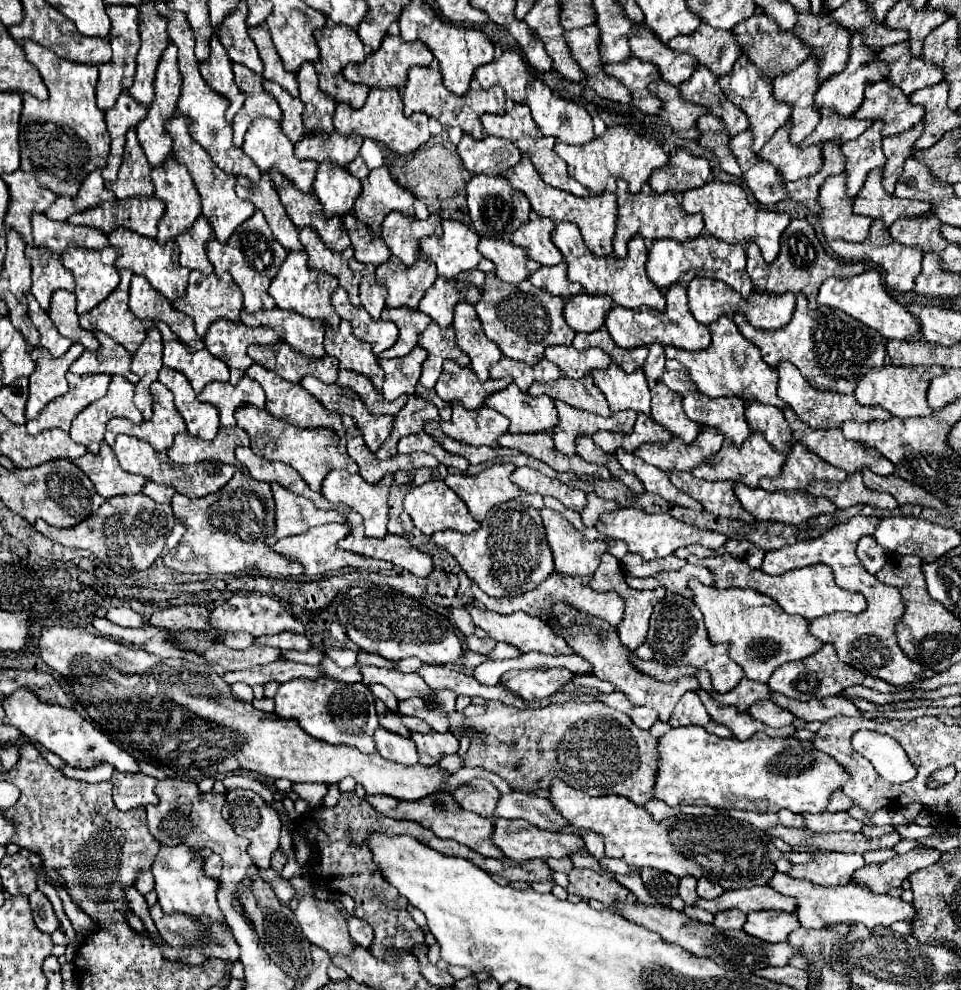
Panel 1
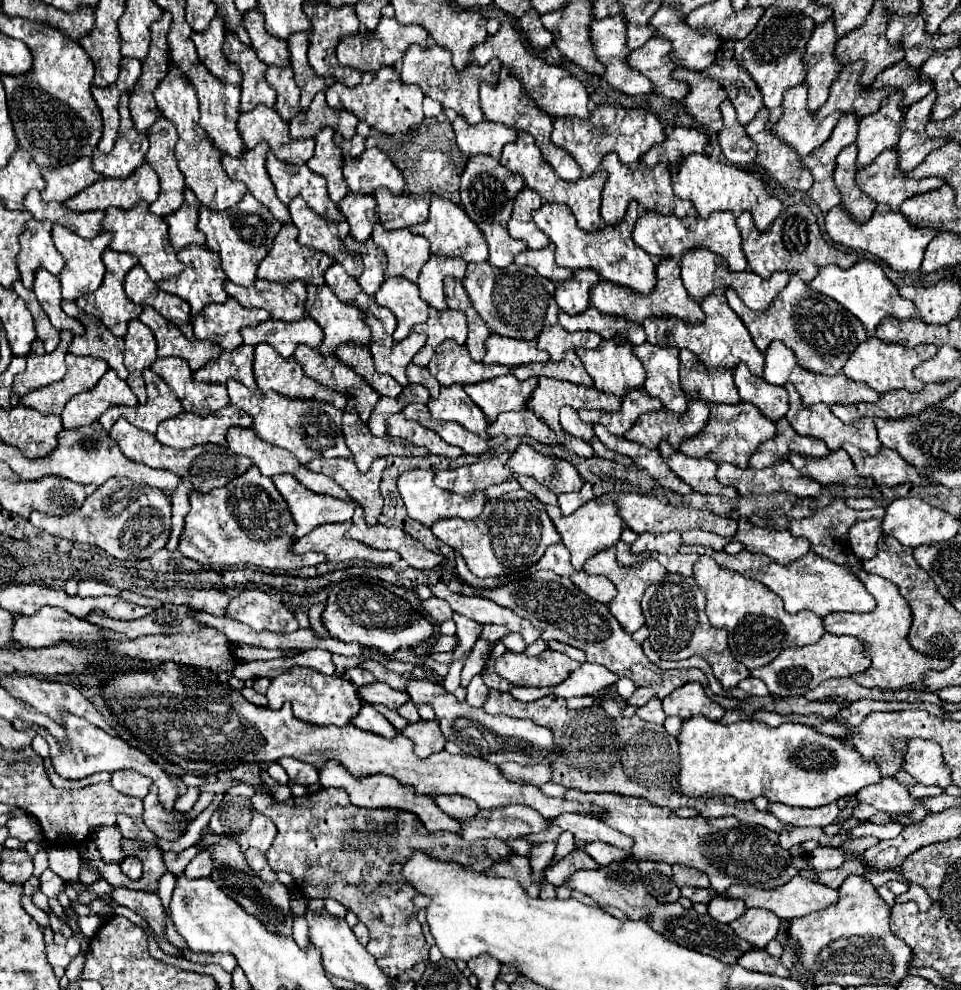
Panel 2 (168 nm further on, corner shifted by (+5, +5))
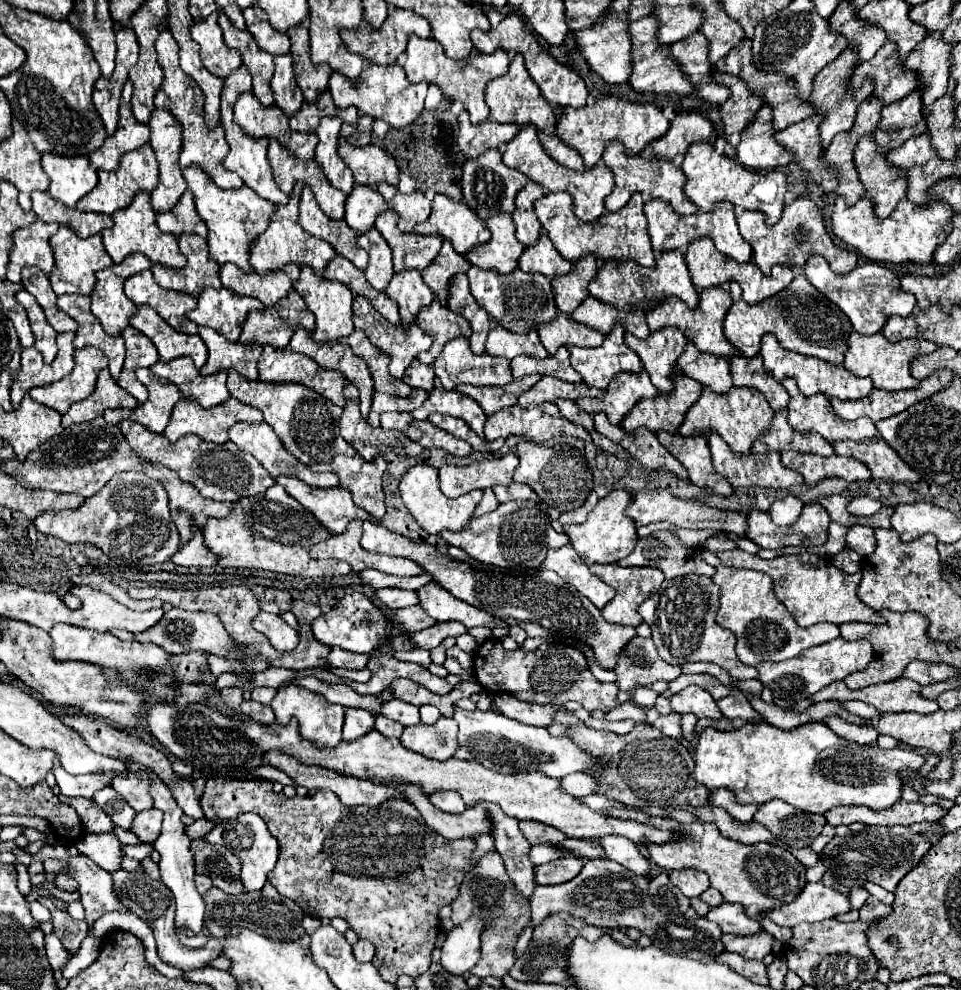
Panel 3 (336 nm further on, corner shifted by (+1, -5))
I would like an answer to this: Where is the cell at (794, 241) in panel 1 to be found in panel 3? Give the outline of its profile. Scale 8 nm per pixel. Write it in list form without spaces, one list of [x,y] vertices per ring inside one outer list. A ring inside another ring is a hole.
[[[808,198],[790,200],[784,206],[782,218],[774,226],[764,226],[764,214],[760,214],[760,212],[742,212],[738,216],[738,228],[740,228],[740,234],[746,238],[746,242],[752,246],[754,264],[766,276],[770,276],[772,266],[788,266],[800,274],[802,268],[806,266],[808,258],[814,254],[824,256],[828,260],[832,272],[836,272],[836,274],[848,274],[850,270],[854,270],[858,266],[858,254],[846,252],[832,242],[832,238],[828,236],[828,232],[824,228],[822,214],[818,212],[816,204]]]

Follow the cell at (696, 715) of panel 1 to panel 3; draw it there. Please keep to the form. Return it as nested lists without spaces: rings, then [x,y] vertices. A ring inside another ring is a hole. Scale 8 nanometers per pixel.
[[[688,686],[670,698],[670,706],[678,714],[694,714],[696,718],[722,718],[714,698],[700,686]]]

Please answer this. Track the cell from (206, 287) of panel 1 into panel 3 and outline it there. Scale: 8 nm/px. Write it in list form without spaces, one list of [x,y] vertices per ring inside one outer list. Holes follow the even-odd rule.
[[[196,234],[180,236],[180,252],[186,256],[188,266],[182,270],[170,270],[164,266],[152,266],[152,274],[162,288],[200,296],[204,288],[222,288],[220,266],[208,258],[206,240]]]

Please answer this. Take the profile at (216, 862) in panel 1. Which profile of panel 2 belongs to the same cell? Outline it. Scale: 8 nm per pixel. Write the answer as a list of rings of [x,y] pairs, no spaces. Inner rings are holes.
[[[206,850],[198,852],[192,862],[186,866],[184,870],[184,876],[188,876],[188,880],[198,880],[198,878],[208,878],[210,876],[210,870],[212,870],[212,860],[208,856]]]

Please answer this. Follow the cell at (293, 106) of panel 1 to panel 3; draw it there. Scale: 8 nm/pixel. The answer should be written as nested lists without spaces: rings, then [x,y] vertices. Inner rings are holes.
[[[290,54],[288,56],[276,56],[274,64],[276,64],[276,72],[274,72],[274,78],[272,78],[274,100],[276,100],[276,106],[290,118],[304,104],[302,92],[300,92],[296,80],[294,80],[292,56]]]

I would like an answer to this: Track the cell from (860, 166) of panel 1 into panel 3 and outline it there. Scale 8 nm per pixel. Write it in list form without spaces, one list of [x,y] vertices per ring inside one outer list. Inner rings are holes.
[[[914,90],[900,102],[884,106],[880,114],[882,118],[872,134],[882,154],[894,150],[896,146],[902,146],[902,142],[906,142],[908,138],[926,132],[926,122],[922,118],[920,90]]]

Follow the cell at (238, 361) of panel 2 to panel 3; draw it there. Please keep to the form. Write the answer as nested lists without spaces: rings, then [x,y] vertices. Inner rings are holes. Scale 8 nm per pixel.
[[[204,326],[200,328],[200,336],[208,346],[208,362],[200,370],[202,376],[212,376],[220,370],[234,368],[244,380],[250,380],[250,382],[258,380],[256,364],[262,352],[260,346],[228,342],[216,330],[204,328]]]

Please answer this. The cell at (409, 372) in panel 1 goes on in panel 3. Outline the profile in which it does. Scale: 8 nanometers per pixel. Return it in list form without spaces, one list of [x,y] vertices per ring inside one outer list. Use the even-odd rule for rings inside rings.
[[[354,298],[354,326],[358,330],[364,330],[364,334],[368,336],[368,340],[384,354],[390,354],[390,366],[388,372],[392,374],[392,378],[402,380],[406,368],[410,366],[410,362],[424,350],[430,348],[432,338],[426,336],[416,324],[412,328],[402,328],[402,326],[392,326],[388,320],[384,320],[372,306],[370,302],[366,302],[366,298]]]

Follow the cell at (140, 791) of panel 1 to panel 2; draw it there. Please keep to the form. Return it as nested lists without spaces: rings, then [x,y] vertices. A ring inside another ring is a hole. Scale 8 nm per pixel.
[[[118,770],[112,774],[112,786],[128,796],[136,796],[136,798],[144,798],[148,794],[152,780],[148,780],[146,776],[138,774],[136,770]]]

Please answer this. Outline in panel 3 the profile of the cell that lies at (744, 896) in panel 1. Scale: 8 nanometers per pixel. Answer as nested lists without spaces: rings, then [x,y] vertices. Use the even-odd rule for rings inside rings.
[[[806,884],[794,902],[788,906],[780,906],[780,910],[768,910],[768,914],[760,914],[758,922],[772,920],[780,926],[796,926],[800,922],[820,922],[826,918],[834,918],[850,910],[850,902],[840,892],[826,888],[824,884]]]

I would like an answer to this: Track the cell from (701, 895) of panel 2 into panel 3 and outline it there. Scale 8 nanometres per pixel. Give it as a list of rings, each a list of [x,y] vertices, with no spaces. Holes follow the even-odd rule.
[[[708,888],[704,894],[700,894],[700,898],[702,898],[710,908],[716,908],[716,906],[720,906],[720,904],[724,902],[722,894],[720,894],[720,892],[716,892],[714,888]]]

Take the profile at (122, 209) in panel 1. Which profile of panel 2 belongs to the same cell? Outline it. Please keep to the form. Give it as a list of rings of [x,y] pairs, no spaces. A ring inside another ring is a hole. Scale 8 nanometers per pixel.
[[[144,162],[140,168],[136,168],[136,172],[132,172],[132,176],[124,180],[102,178],[94,182],[78,196],[72,196],[72,200],[66,200],[66,206],[76,212],[106,210],[108,206],[132,208],[140,200],[146,200],[150,204],[152,200],[156,200],[158,192],[158,176],[150,168],[150,164]]]

